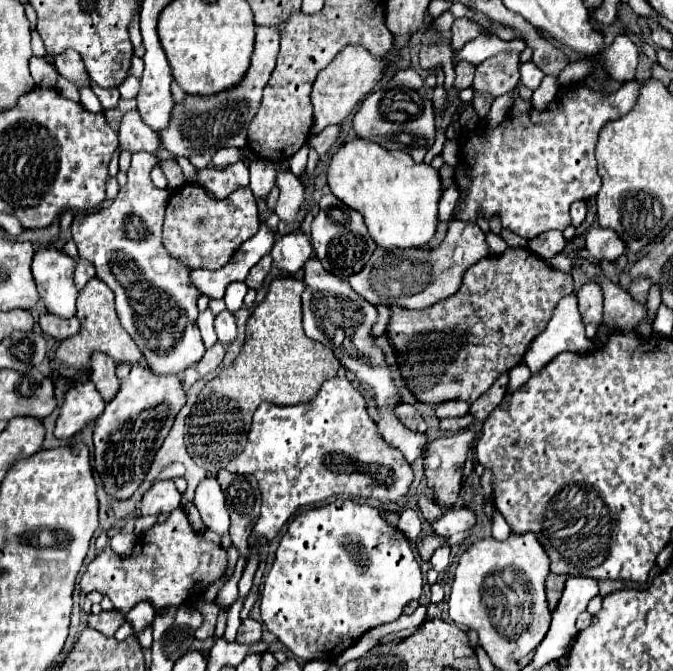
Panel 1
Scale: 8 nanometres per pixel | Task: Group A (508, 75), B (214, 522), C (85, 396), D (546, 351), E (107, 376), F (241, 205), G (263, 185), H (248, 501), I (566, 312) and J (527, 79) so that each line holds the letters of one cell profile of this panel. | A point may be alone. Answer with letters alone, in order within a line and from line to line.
A
B
C
D I
E
F
G
H
J

